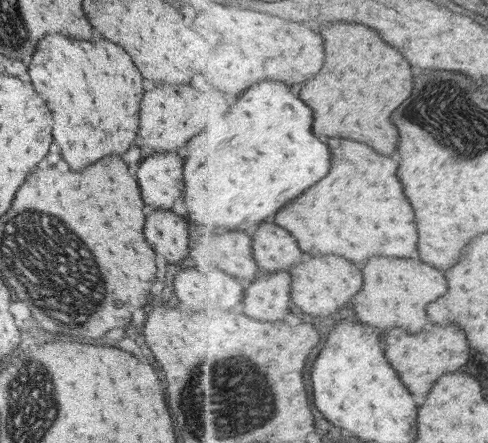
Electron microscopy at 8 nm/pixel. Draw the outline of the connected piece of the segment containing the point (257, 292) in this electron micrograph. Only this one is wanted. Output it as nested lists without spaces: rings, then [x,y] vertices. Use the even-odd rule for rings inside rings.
[[[262,269],[258,278],[247,285],[246,308],[252,318],[264,322],[289,319],[293,300],[293,276],[286,270],[267,272]]]

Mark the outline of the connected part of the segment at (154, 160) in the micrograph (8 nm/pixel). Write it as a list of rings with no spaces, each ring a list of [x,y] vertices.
[[[162,152],[146,158],[136,178],[142,188],[142,198],[156,210],[170,210],[176,198],[185,191],[183,168],[184,156],[176,152]]]

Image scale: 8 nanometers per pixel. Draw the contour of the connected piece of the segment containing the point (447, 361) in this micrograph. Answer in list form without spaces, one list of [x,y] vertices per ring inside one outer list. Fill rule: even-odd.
[[[434,326],[428,332],[424,330],[424,336],[422,333],[416,334],[416,338],[412,338],[412,334],[404,334],[406,330],[402,330],[400,327],[394,330],[396,332],[390,334],[392,338],[387,340],[388,348],[386,350],[390,353],[390,359],[395,365],[395,369],[400,370],[404,382],[410,388],[414,388],[412,394],[428,396],[432,392],[434,384],[439,382],[446,372],[460,370],[462,364],[466,366],[472,358],[466,330],[460,326]],[[438,350],[442,350],[442,352],[438,354]]]

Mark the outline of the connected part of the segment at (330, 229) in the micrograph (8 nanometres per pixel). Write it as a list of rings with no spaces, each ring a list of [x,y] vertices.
[[[332,138],[328,142],[336,150],[336,170],[316,186],[316,190],[304,194],[300,202],[281,210],[276,219],[280,226],[287,228],[298,239],[305,254],[326,256],[338,254],[352,262],[366,262],[372,256],[392,256],[392,258],[412,258],[418,250],[420,234],[416,224],[416,208],[404,192],[404,184],[398,178],[400,162],[390,156],[376,152],[372,146],[348,138]]]

